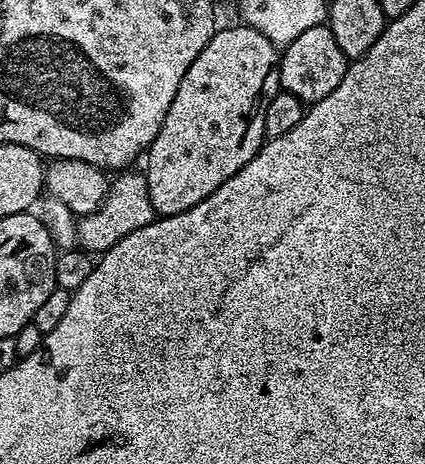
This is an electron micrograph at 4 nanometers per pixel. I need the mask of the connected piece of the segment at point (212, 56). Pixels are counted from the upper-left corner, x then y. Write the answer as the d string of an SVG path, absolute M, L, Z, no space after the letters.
M247 26L240 28L221 27L206 42L202 54L190 62L190 70L182 78L178 86L178 94L174 94L174 102L170 102L170 110L166 110L166 118L162 122L162 130L148 147L146 161L148 170L148 190L150 202L157 217L182 214L182 210L190 210L190 206L198 206L202 198L214 194L226 178L234 178L265 142L264 115L266 106L270 106L270 98L281 91L280 86L280 52L258 30Z

